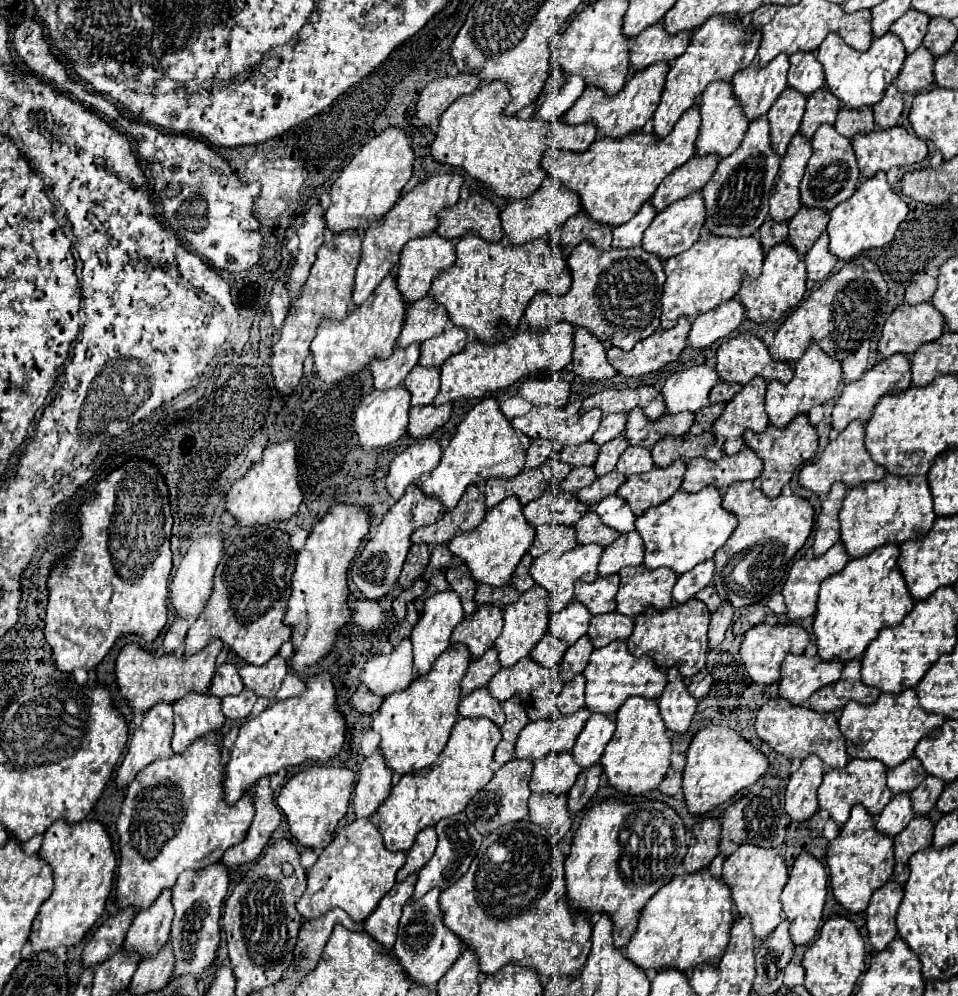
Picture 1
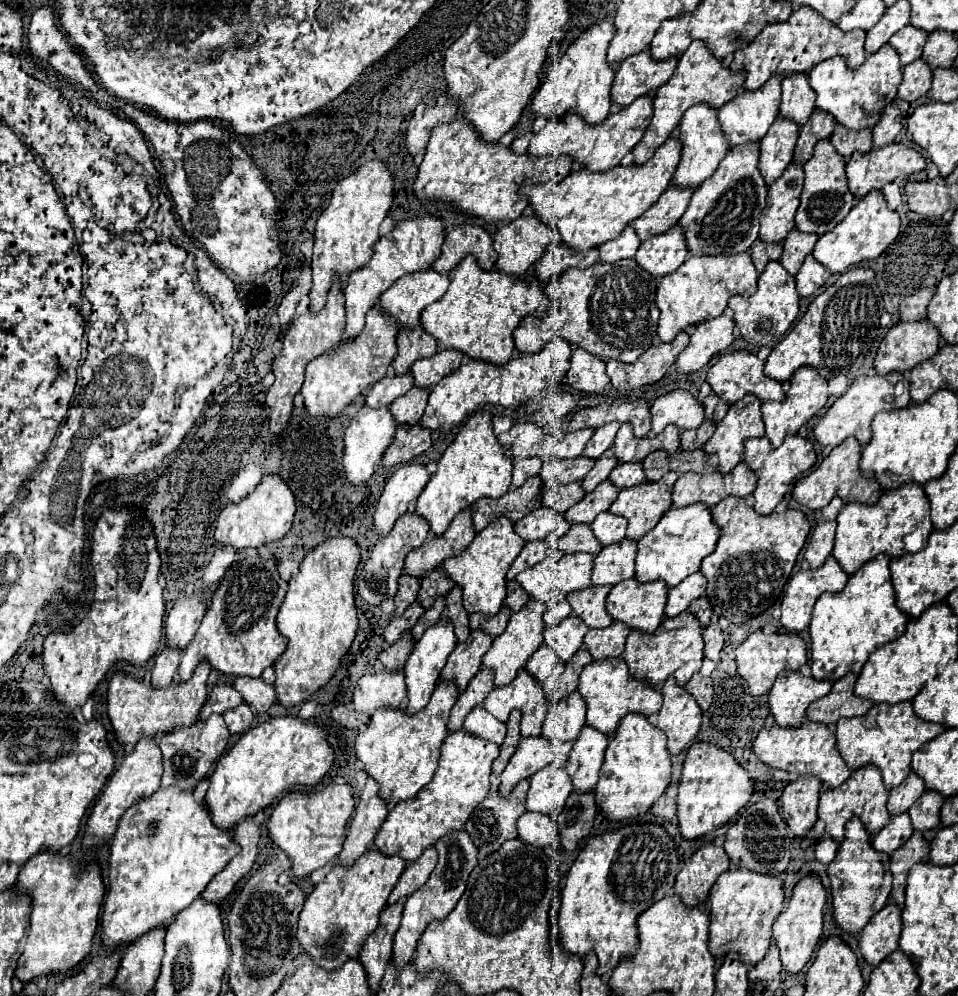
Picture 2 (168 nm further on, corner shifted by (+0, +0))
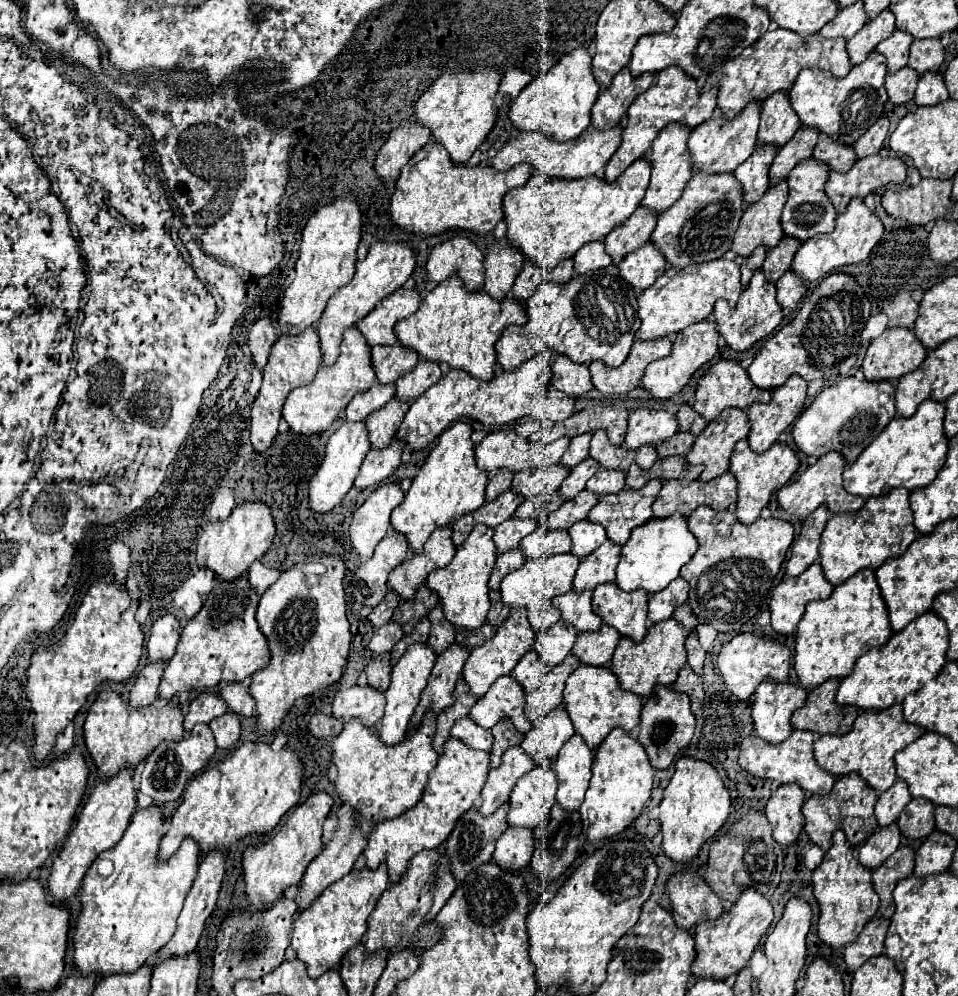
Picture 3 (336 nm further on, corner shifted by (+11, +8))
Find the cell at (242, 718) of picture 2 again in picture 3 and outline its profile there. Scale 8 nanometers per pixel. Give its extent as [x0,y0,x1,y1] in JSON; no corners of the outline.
[209,712,241,748]

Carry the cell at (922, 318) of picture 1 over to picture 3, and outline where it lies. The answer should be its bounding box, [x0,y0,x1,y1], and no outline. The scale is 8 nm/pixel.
[863,328,927,382]

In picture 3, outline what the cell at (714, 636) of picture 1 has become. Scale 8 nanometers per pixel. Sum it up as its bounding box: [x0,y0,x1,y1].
[685,630,705,674]

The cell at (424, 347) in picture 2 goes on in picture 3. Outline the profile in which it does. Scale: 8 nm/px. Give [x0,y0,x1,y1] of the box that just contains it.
[371,344,417,384]

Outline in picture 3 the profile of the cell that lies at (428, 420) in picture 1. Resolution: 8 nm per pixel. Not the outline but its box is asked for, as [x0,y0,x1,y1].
[353,440,405,490]

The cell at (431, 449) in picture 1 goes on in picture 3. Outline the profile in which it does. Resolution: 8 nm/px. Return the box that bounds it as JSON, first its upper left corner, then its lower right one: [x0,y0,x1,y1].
[349,484,403,562]

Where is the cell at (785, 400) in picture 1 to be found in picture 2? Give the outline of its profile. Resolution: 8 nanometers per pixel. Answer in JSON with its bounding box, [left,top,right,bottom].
[762,368,828,446]

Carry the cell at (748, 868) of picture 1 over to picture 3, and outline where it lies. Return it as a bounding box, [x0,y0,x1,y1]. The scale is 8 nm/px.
[691,888,773,980]

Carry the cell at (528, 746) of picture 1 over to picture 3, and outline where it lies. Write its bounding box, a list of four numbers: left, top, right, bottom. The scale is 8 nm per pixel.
[479,746,535,816]

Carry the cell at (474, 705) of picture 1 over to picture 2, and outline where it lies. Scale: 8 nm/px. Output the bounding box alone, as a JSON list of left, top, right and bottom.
[464,706,506,744]

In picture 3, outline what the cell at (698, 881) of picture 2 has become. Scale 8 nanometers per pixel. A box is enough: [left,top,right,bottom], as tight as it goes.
[667,872,723,930]

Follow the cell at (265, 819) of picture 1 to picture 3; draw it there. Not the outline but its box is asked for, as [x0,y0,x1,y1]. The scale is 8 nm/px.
[149,850,227,970]

